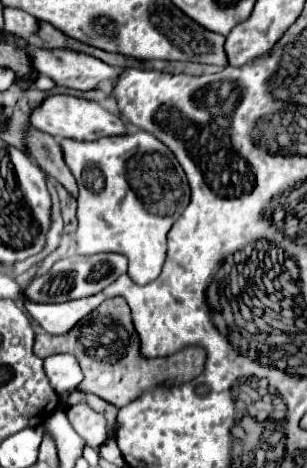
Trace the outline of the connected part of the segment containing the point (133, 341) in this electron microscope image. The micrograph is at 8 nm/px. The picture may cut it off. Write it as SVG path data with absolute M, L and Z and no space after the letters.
M113 297L99 305L97 317L85 317L67 335L39 333L35 337L35 355L45 359L59 353L71 353L77 357L85 379L79 389L83 393L93 393L115 407L125 407L139 395L161 387L161 385L181 385L197 375L201 375L205 365L205 351L201 347L185 347L169 357L161 359L141 359L139 357L139 337L131 325L131 313L123 297Z

